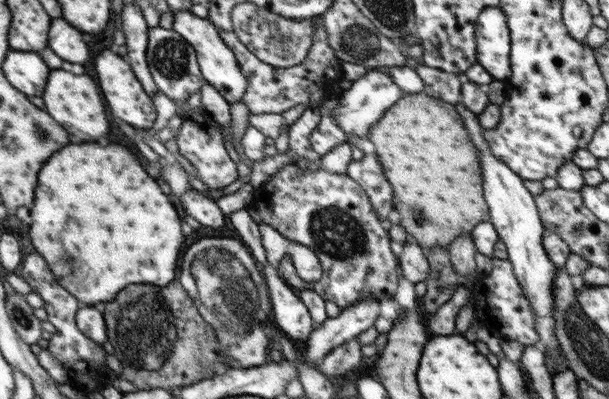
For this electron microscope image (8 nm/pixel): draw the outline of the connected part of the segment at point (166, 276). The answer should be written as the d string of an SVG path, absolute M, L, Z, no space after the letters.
M90 142L88 144L64 146L64 150L60 150L60 154L56 154L56 158L52 158L52 162L48 162L48 166L44 166L44 178L40 178L40 190L36 190L36 206L32 208L30 216L32 216L32 224L30 224L32 246L36 248L38 254L44 254L44 260L48 262L48 266L52 266L52 274L56 274L56 278L60 278L60 286L68 286L68 290L72 290L72 294L79 299L81 305L100 307L98 302L114 300L116 294L122 288L126 288L128 284L166 286L176 278L178 258L180 258L182 244L184 244L184 234L182 234L182 228L180 228L182 220L180 220L176 208L172 206L172 202L168 200L168 196L154 182L154 178L146 174L146 170L138 162L138 158L124 146L118 146L118 144L100 146L100 144L90 144Z

